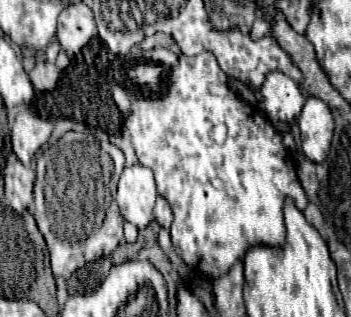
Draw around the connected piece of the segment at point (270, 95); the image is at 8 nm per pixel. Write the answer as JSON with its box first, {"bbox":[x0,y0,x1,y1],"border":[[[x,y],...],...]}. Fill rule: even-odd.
{"bbox":[258,71,306,125],"border":[[[270,71],[266,75],[260,95],[262,101],[258,107],[266,113],[266,117],[270,117],[270,113],[278,113],[278,119],[288,125],[298,117],[306,101],[300,87],[280,71]]]}

